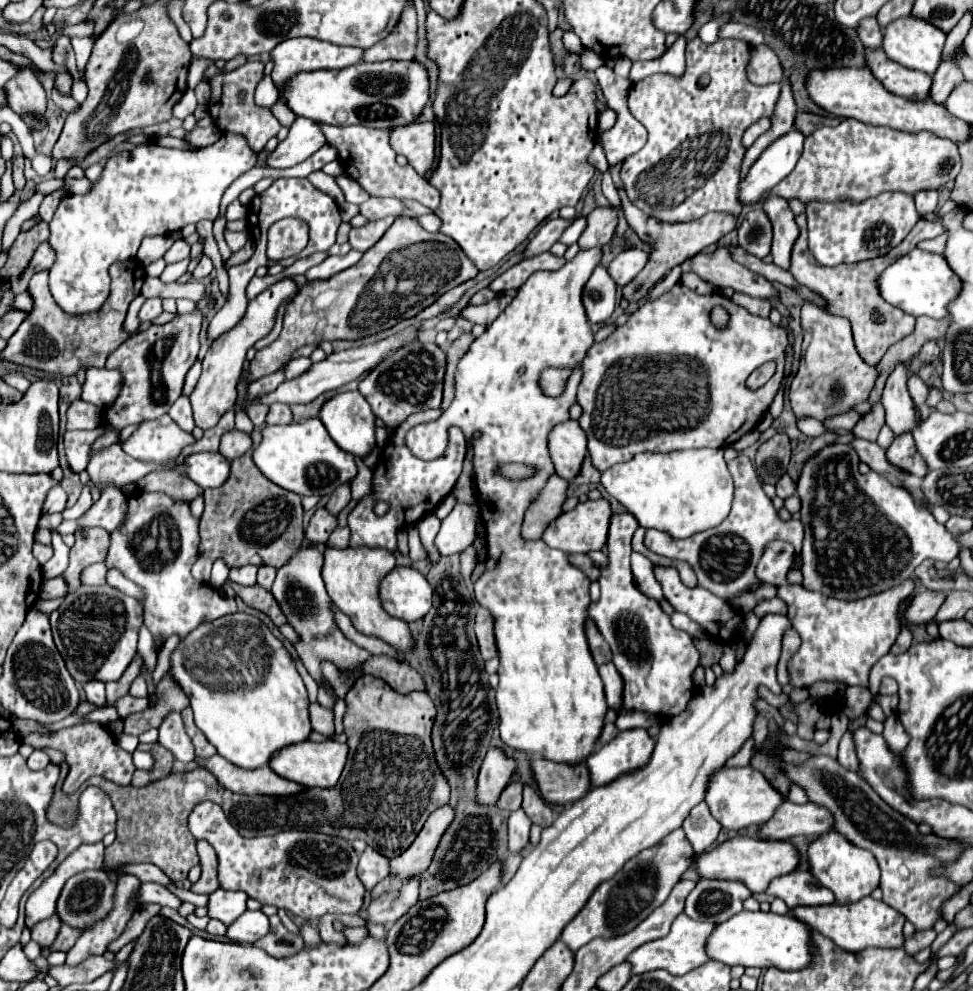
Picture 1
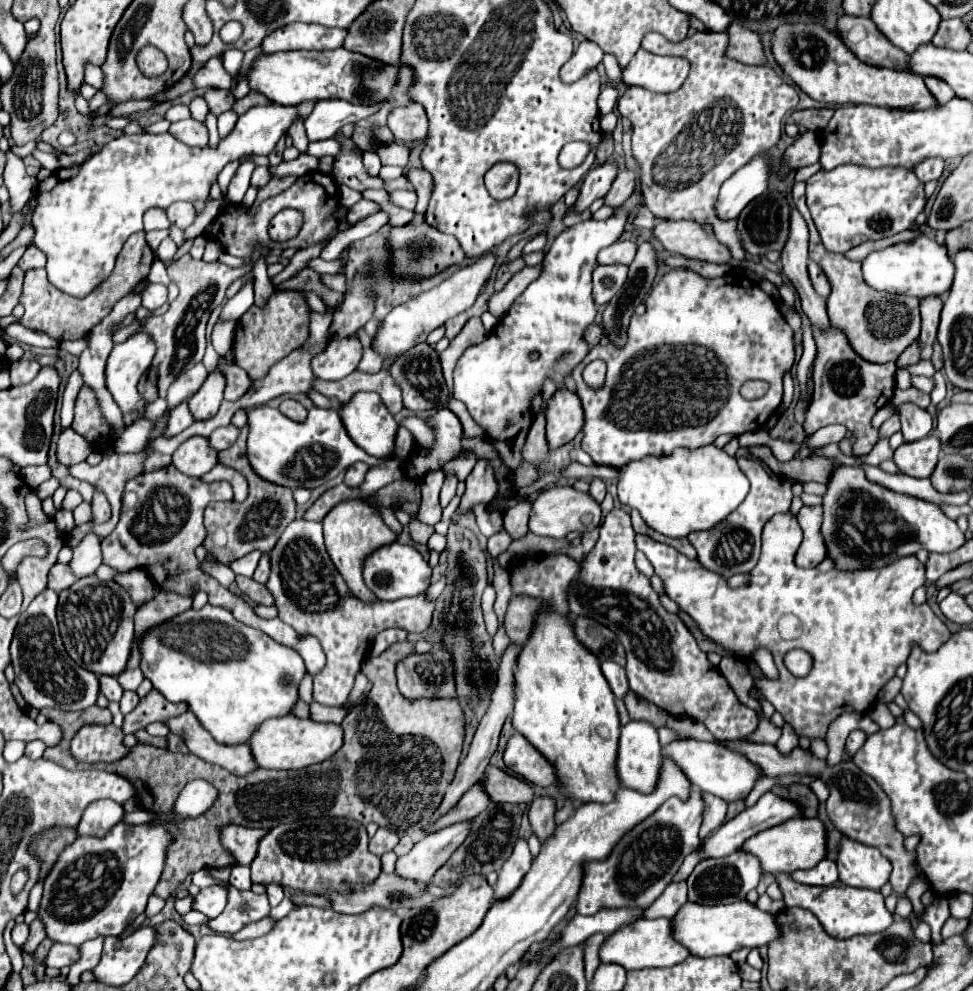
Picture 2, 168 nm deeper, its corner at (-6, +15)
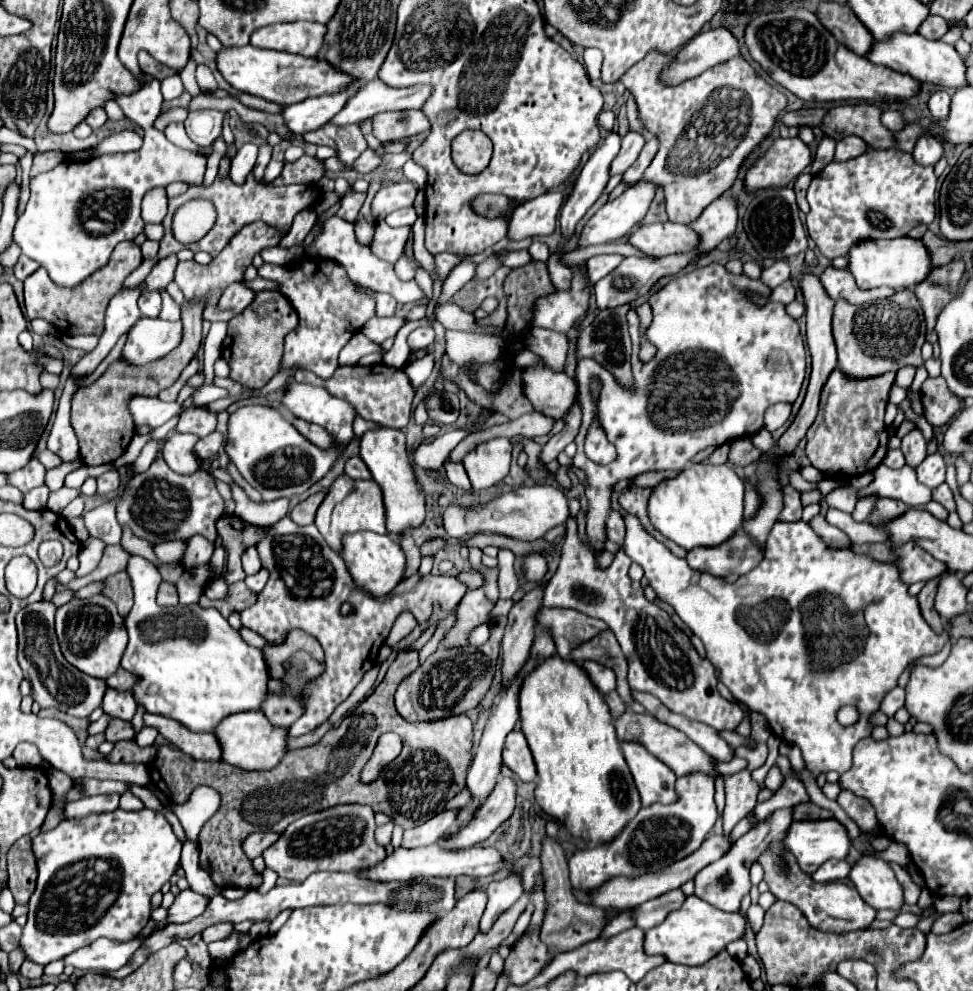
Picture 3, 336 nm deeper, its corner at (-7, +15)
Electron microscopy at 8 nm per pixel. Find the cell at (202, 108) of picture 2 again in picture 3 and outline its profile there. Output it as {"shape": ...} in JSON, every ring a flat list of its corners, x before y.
{"shape":[[219,110,189,112,185,120,185,130,197,146,211,146,221,136,223,118,225,118,225,112,219,112]]}

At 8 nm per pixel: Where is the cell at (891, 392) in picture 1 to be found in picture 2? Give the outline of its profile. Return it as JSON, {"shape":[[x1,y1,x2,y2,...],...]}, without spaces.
{"shape":[[912,402,900,404,898,416,900,416,900,422,902,422,902,434,904,434,906,442,920,440,934,428,932,416,928,414,928,410,924,410,924,408,920,408]]}

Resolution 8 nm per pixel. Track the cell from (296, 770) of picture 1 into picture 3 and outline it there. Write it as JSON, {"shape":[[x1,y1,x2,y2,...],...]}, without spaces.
{"shape":[[247,710,227,716,213,728,215,738,219,738,219,746,223,748,223,762,243,768,243,770,267,770,275,768,283,754,287,752,287,730,271,726,261,710]]}

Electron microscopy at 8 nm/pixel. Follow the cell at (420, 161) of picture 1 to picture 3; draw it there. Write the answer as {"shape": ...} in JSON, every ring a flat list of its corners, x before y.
{"shape":[[421,110,381,112,375,118,371,118,371,122,373,122,373,136,379,142,411,138,411,136,427,132,431,128,427,116,423,116]]}

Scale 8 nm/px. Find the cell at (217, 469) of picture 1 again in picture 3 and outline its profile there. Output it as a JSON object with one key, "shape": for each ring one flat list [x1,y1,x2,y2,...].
{"shape":[[173,434,161,446,161,456,167,466,179,474,189,474,199,468,199,458,193,452,193,446,199,438,191,434]]}

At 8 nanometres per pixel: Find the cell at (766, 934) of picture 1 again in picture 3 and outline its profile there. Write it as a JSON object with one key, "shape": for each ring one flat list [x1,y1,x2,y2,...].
{"shape":[[689,896,681,908,669,912,661,924,645,932,643,950,649,956,663,956,671,964,701,966,719,950,723,950,725,944,739,940,743,932,745,932,745,920,739,912,723,912,699,900,697,896]]}

